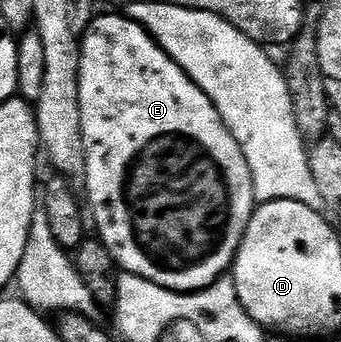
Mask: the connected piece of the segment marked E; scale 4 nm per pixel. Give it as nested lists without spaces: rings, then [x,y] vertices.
[[[98,16],[90,24],[90,29],[80,40],[82,57],[80,58],[80,122],[86,147],[86,196],[94,207],[94,224],[98,227],[97,239],[112,254],[115,264],[123,273],[139,276],[148,282],[156,282],[156,286],[167,288],[173,292],[198,292],[217,282],[221,276],[231,271],[234,260],[238,256],[238,247],[242,245],[250,219],[254,217],[256,201],[254,199],[254,183],[252,170],[248,170],[248,162],[244,158],[244,150],[236,142],[236,138],[222,121],[222,115],[216,106],[191,82],[190,75],[176,61],[154,43],[149,32],[129,16]]]

